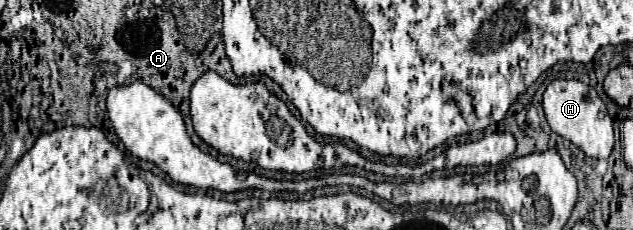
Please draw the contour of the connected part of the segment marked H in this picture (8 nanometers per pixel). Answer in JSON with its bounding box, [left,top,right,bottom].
[543,80,615,158]

